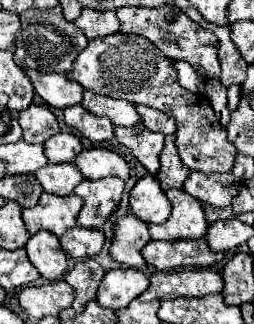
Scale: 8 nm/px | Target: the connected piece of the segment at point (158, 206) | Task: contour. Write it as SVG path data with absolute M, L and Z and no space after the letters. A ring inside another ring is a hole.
M154 175L138 179L130 191L130 211L144 223L162 223L170 217L170 201L166 199Z

